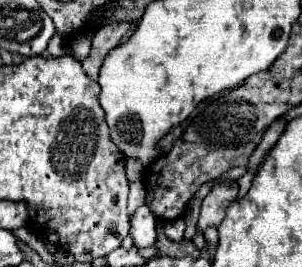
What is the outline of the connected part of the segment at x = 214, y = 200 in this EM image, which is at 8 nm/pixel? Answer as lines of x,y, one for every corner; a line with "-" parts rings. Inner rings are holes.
227,184
215,186
201,204
201,216
197,222
197,230
203,234
209,226
219,226
221,220
225,218
225,208
235,198
237,198
237,184
235,186
227,186

